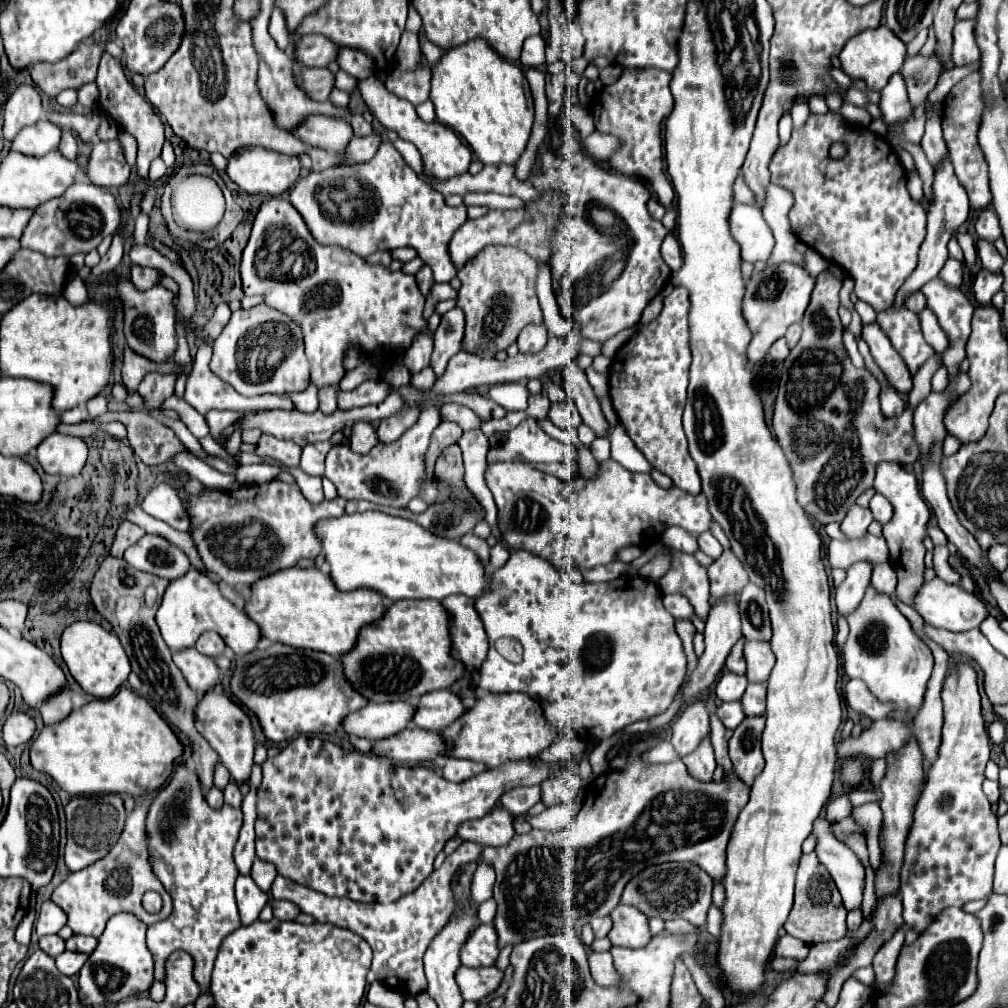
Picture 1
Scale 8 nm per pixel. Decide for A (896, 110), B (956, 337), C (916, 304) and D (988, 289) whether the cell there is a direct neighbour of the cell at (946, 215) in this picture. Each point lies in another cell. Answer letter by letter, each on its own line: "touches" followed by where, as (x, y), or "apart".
A: apart
B: touches (927, 281)
C: touches (908, 294)
D: apart

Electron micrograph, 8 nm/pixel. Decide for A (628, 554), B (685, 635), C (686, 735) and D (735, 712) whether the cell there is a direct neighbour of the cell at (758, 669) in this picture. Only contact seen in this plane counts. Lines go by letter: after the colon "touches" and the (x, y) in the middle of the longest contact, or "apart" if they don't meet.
A: apart
B: apart
C: apart
D: apart

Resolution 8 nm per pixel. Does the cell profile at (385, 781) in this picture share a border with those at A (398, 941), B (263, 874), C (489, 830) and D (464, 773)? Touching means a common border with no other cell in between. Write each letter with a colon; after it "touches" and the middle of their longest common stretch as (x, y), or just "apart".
A: touches (351, 898)
B: touches (269, 863)
C: touches (472, 819)
D: touches (462, 780)

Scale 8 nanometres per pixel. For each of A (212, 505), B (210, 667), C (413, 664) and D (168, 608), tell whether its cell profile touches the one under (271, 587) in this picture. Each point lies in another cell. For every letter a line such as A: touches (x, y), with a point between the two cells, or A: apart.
A: touches (271, 574)
B: apart
C: touches (362, 628)
D: touches (254, 621)

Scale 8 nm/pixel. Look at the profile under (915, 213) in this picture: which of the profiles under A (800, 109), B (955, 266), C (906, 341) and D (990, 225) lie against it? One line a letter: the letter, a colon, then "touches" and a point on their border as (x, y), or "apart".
A: touches (803, 123)
B: apart
C: touches (885, 308)
D: apart

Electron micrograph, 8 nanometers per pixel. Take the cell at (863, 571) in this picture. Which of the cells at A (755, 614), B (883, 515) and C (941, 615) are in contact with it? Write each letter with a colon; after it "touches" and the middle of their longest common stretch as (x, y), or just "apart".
A: apart
B: apart
C: apart

